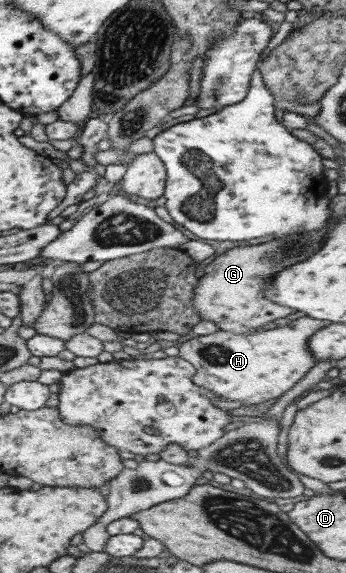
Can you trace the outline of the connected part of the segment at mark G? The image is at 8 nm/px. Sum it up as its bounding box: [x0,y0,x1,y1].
[192,228,330,333]

